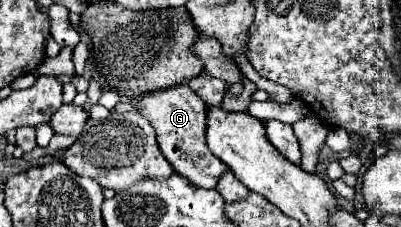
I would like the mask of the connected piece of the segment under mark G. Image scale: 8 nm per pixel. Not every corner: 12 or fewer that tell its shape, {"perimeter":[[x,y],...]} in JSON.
{"perimeter":[[188,84],[132,100],[194,186],[228,166],[206,144],[208,106]]}

